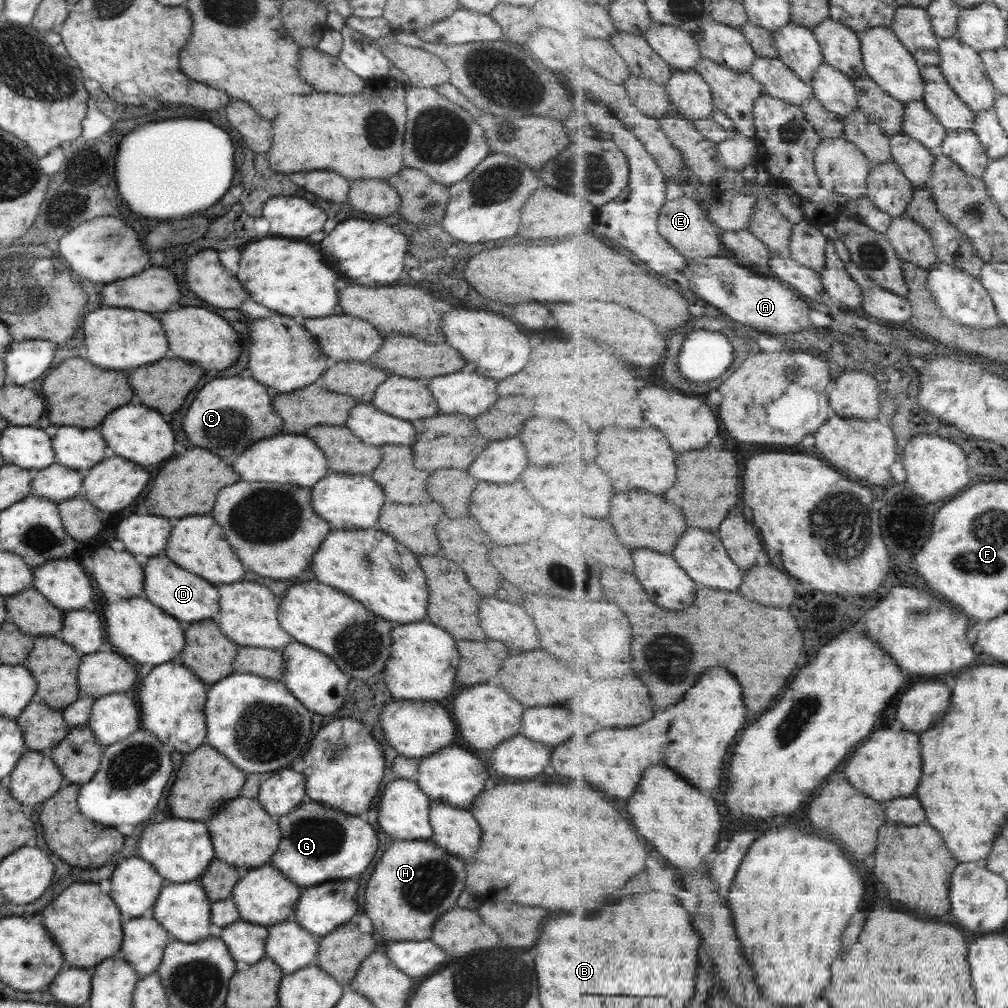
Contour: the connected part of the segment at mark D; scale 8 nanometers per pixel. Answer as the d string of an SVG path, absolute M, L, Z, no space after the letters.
M149 558L143 566L143 592L145 598L161 608L165 614L173 616L181 622L195 622L209 618L213 612L217 612L217 592L211 583L197 578L190 572L177 568L171 560L163 558Z

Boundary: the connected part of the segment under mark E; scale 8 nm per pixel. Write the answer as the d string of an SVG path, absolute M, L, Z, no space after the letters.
M683 196L683 198L677 198L677 200L669 200L660 210L658 229L663 238L673 244L687 259L717 256L719 250L721 250L721 240L719 240L717 228L707 218L707 212L703 216L701 206L697 206L697 202L693 198Z

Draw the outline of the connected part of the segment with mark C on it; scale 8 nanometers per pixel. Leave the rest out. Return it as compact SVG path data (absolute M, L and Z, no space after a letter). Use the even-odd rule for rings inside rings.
M215 378L209 384L205 384L195 398L191 400L183 420L181 428L187 436L187 440L193 446L205 446L205 450L217 454L217 456L227 456L245 450L249 444L253 444L259 438L269 438L277 434L283 434L279 428L281 420L271 410L271 400L265 394L265 388L257 384L251 378ZM241 418L241 426L239 426Z

